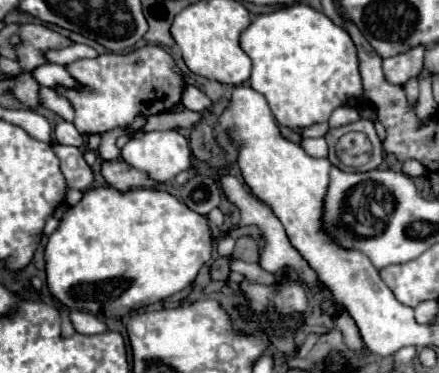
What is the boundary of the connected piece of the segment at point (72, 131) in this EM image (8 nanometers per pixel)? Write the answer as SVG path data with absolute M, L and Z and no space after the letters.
M59 121L55 127L55 141L61 145L73 145L73 147L83 147L85 139L81 133L75 129L73 123L69 121Z

